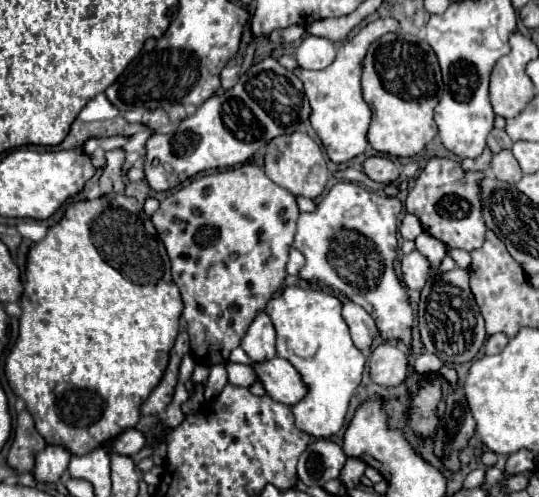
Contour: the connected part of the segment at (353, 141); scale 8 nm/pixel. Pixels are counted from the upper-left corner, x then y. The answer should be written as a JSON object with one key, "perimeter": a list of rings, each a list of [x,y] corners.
{"perimeter":[[[392,17],[376,19],[376,21],[368,23],[364,29],[360,29],[352,39],[342,43],[338,47],[336,61],[332,65],[328,65],[326,69],[320,69],[320,71],[308,71],[308,69],[300,69],[300,67],[294,69],[294,75],[304,83],[304,91],[310,101],[310,107],[312,107],[310,123],[312,123],[316,135],[320,137],[330,161],[334,161],[334,163],[350,161],[352,157],[364,153],[364,149],[368,145],[366,131],[368,131],[372,111],[370,111],[368,103],[364,101],[362,89],[360,89],[362,61],[364,61],[364,55],[366,55],[370,43],[374,43],[378,37],[382,37],[384,33],[390,33],[390,31],[398,31],[396,19],[392,19]]]}

